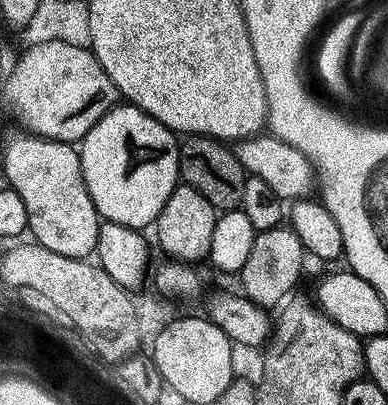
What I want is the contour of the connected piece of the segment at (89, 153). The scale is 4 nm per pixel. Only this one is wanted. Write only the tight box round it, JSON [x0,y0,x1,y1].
[80,102,179,230]

